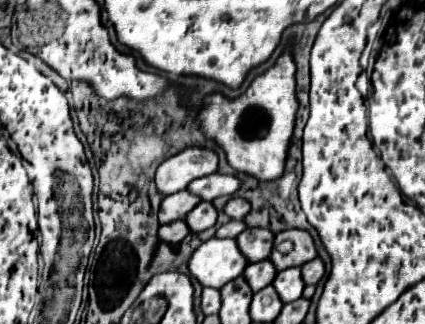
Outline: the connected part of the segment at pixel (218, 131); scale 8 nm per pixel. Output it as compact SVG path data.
M286 51L274 67L252 81L242 97L230 101L220 93L214 93L206 99L198 117L202 121L202 129L226 151L228 163L236 171L250 173L260 181L272 181L284 173L286 151L294 129L294 113L298 107L294 75L296 65L292 55Z

